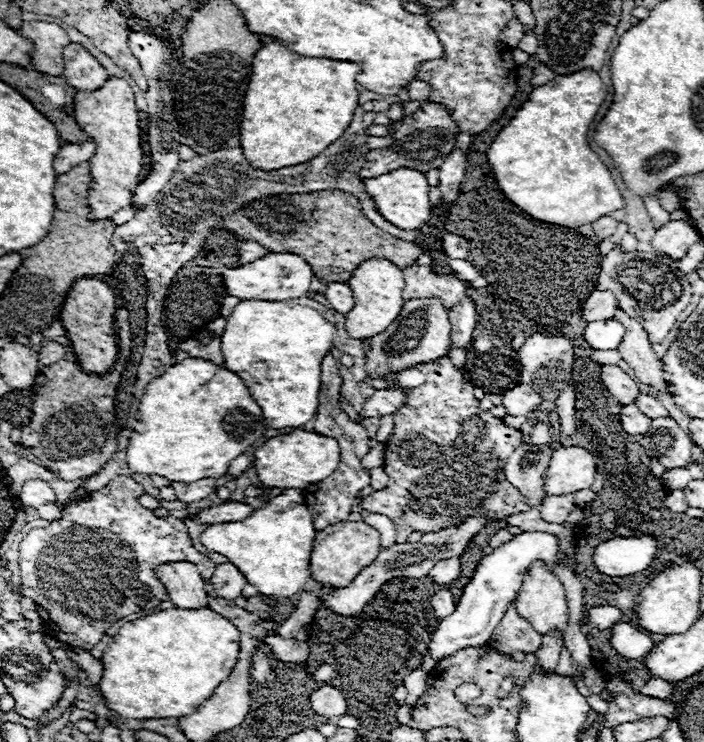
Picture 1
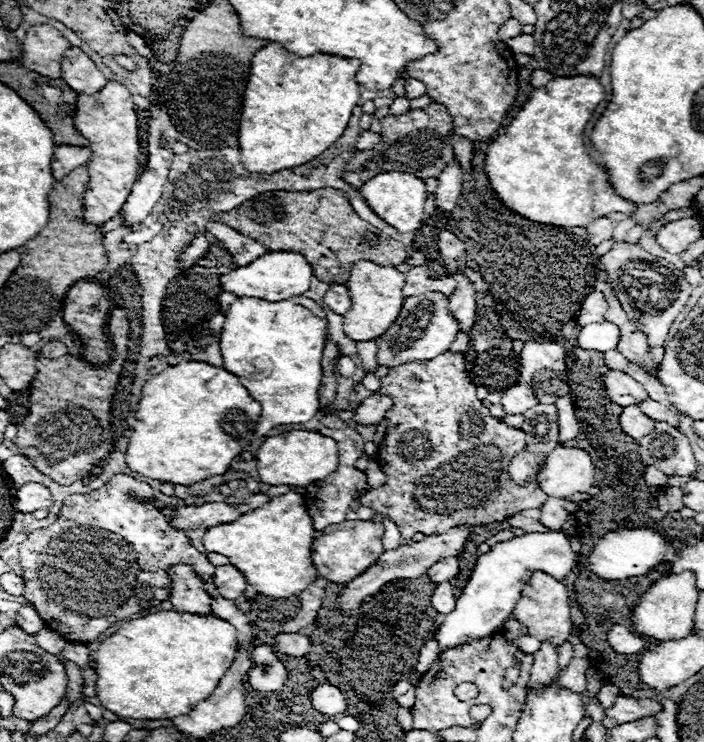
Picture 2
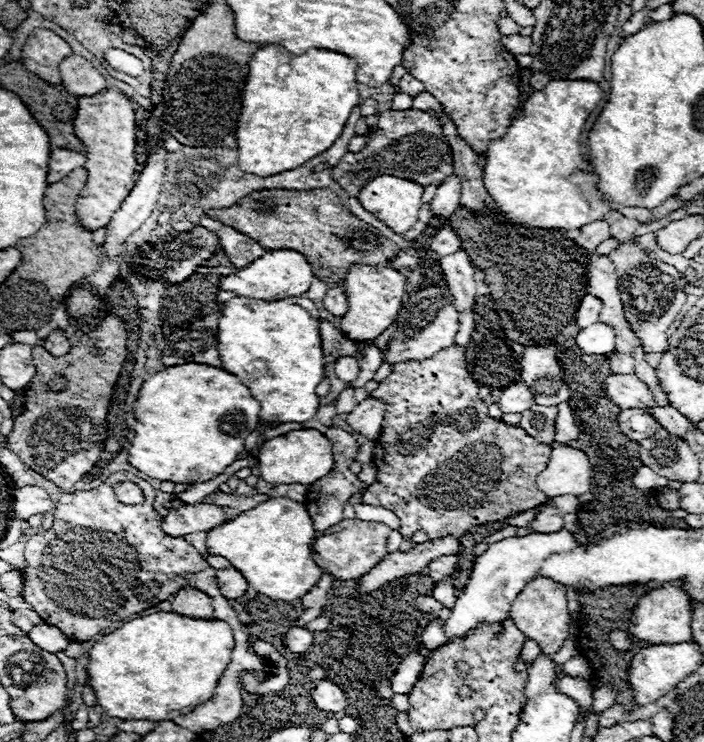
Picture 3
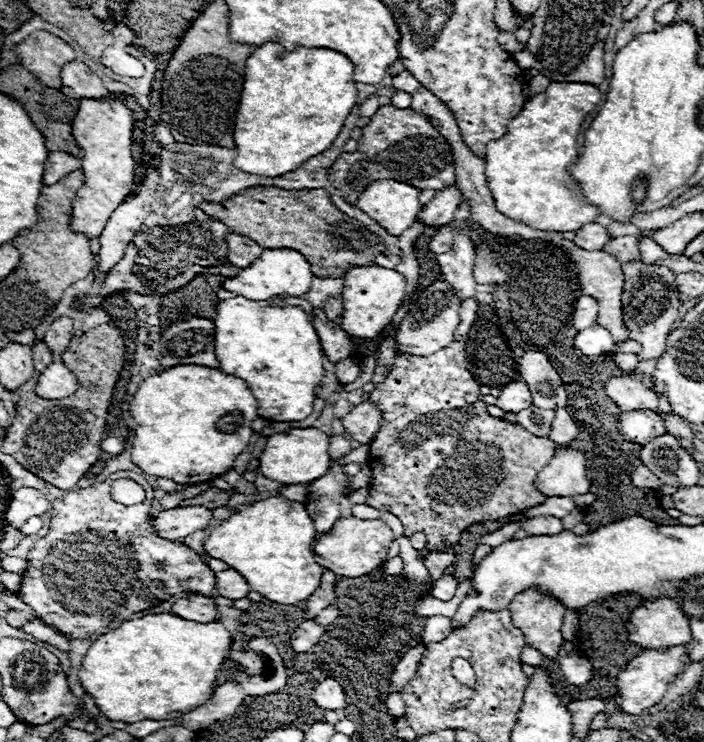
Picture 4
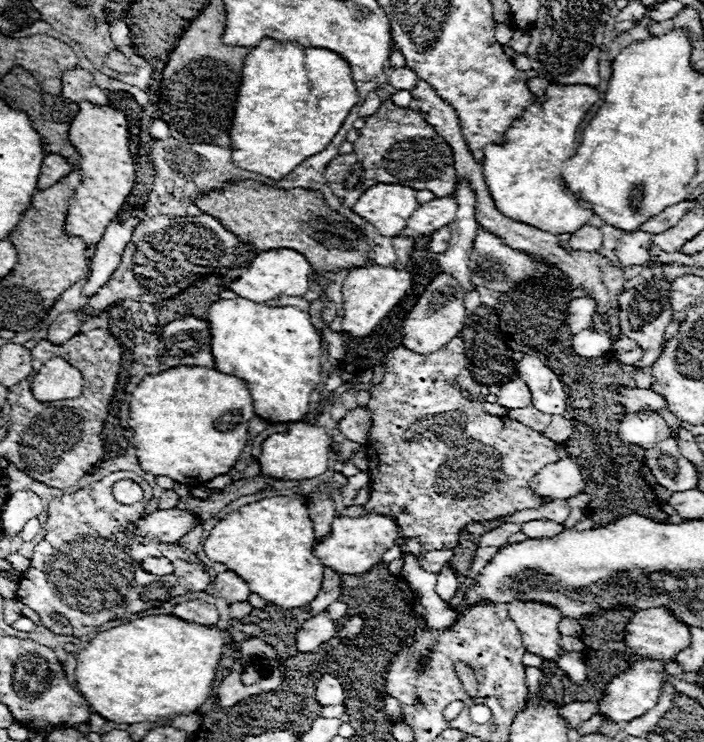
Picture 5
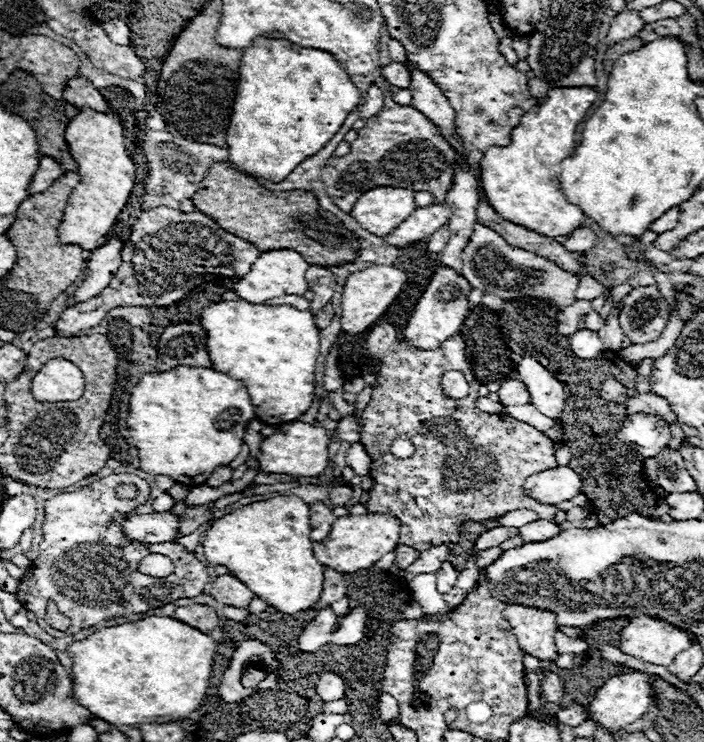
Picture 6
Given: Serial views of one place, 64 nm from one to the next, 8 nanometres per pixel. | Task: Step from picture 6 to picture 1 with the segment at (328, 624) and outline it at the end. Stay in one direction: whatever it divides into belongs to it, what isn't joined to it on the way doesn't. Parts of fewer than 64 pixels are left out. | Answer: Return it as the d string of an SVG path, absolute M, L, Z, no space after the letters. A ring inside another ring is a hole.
M268 636L266 644L272 648L276 660L288 664L300 664L308 658L308 644L296 638L282 638L282 636Z

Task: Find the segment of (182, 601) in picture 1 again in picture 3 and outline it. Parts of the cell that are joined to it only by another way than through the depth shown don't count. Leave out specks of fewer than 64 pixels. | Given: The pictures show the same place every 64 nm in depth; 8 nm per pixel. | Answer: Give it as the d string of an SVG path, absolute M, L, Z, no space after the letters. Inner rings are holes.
M184 588L172 598L172 610L190 618L214 618L210 596L196 588Z

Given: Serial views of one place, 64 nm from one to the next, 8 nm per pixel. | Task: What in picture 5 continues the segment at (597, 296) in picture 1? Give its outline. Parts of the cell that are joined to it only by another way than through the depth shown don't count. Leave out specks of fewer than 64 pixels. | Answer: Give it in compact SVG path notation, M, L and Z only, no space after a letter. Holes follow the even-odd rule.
M576 298L568 304L566 326L572 334L590 328L590 320L596 314L596 302L592 298Z

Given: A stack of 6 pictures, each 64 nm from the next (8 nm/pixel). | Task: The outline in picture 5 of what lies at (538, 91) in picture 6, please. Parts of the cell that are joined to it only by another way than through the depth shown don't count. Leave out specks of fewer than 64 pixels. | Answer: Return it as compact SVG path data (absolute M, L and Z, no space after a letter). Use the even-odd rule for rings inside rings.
M530 78L530 80L528 80L528 88L530 88L530 92L532 92L534 96L544 96L548 84L550 84L550 82L544 80L544 78Z

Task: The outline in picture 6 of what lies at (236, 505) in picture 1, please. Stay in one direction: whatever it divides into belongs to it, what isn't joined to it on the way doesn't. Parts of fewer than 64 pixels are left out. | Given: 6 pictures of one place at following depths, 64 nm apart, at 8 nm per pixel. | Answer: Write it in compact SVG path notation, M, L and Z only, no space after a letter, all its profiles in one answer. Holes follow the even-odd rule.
M152 512L130 516L122 522L122 532L128 540L142 544L172 542L178 528L178 516L170 512Z

